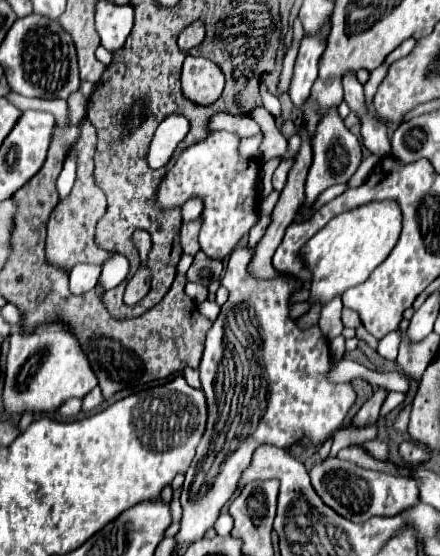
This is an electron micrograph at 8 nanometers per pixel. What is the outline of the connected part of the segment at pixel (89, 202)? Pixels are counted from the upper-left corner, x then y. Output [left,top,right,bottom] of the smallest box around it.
[47,118,107,272]

